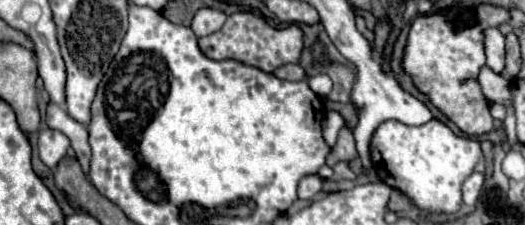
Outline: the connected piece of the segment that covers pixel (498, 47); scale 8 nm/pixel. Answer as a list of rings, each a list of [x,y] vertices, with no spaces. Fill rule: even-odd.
[[[496,27],[484,29],[484,51],[486,51],[486,65],[500,73],[504,69],[504,35]]]

